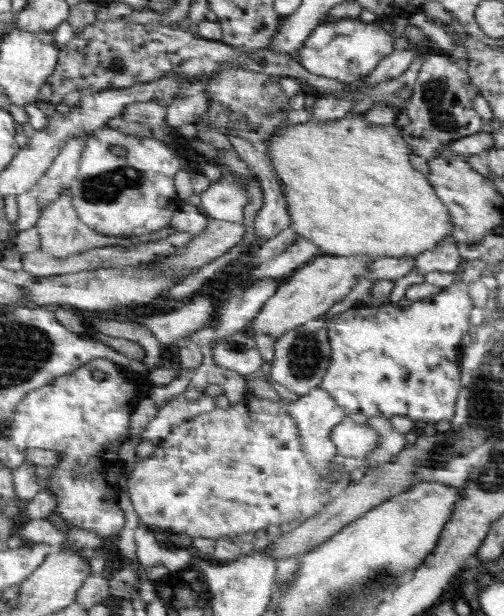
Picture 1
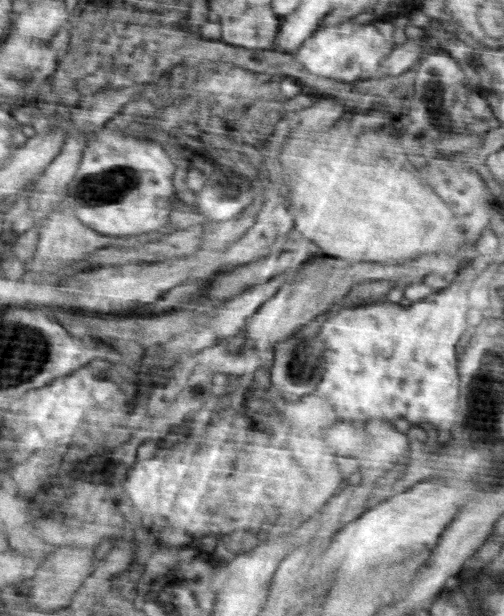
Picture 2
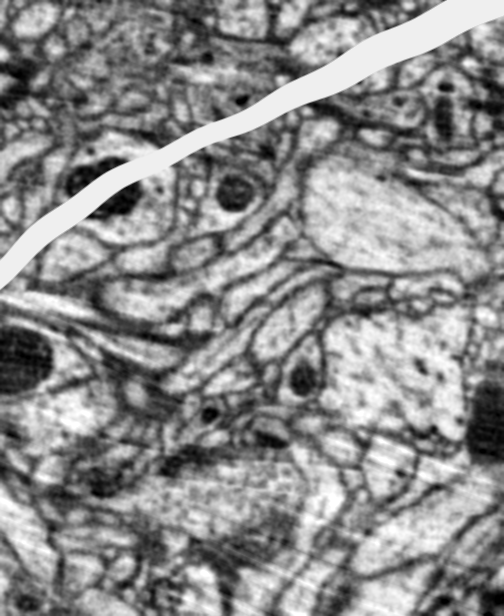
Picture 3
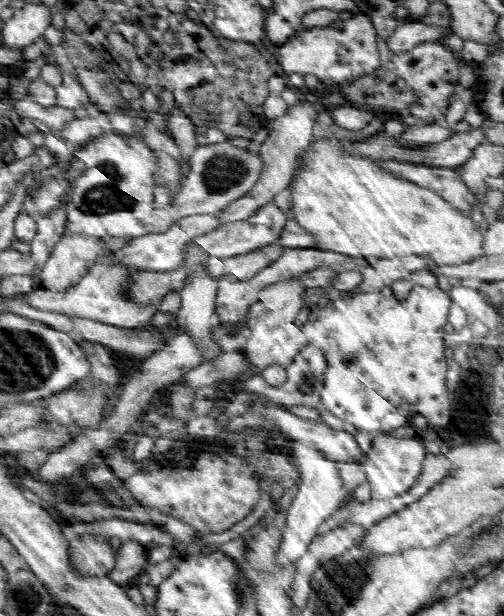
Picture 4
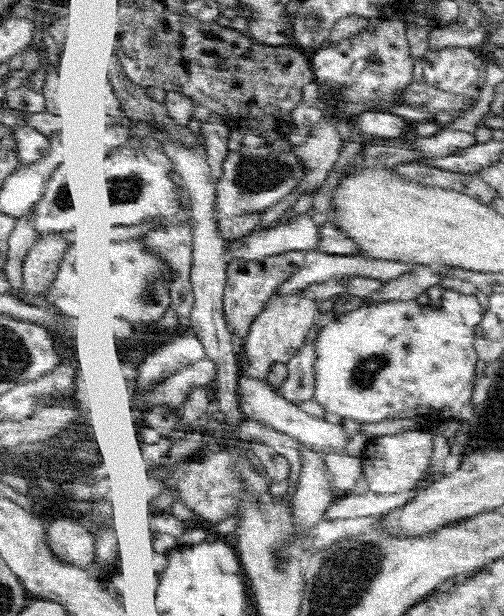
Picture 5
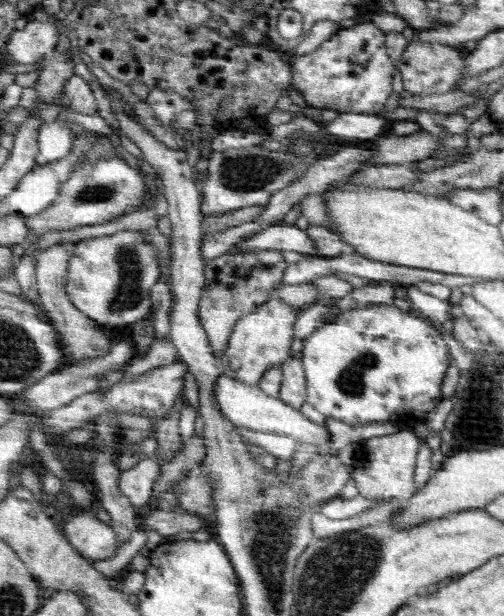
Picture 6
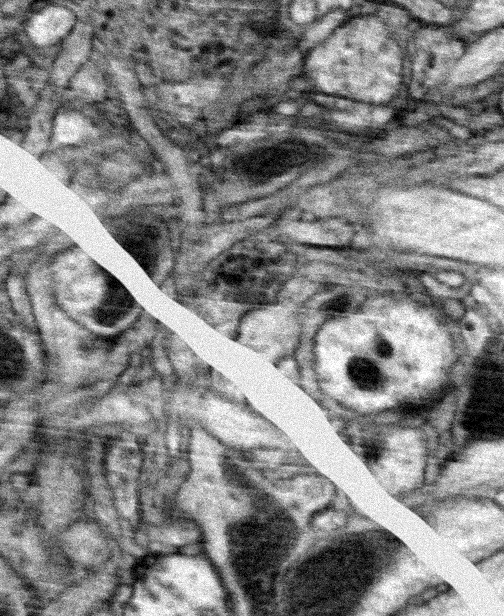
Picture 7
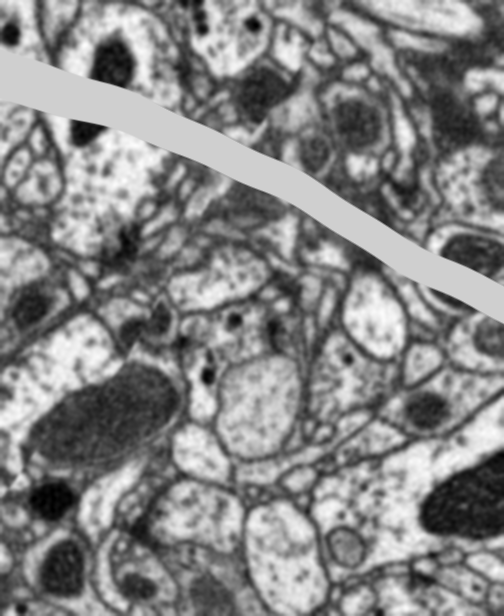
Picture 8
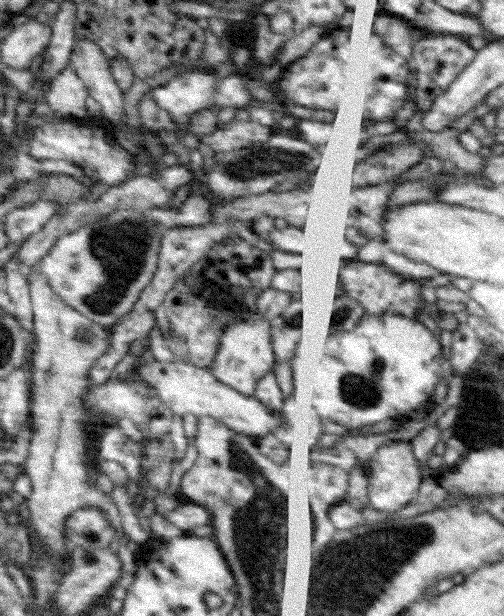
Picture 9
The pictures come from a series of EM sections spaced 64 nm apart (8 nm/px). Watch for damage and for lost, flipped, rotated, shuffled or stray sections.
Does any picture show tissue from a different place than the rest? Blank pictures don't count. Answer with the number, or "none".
8

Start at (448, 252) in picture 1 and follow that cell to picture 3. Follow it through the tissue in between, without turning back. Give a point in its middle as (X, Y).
(406, 287)

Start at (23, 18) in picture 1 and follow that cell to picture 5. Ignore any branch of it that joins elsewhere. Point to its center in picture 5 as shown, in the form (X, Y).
(15, 34)

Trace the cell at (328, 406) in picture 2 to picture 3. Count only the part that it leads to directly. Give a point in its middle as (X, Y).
(257, 586)

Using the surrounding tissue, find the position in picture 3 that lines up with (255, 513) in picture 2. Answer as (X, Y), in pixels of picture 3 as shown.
(264, 527)

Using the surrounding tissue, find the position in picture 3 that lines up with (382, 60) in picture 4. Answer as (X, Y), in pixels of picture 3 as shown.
(401, 81)

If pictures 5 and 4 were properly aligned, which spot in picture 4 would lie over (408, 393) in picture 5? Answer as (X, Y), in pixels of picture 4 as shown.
(382, 387)

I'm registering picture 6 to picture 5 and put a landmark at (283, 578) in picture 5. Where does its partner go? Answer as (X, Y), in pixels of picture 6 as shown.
(272, 579)

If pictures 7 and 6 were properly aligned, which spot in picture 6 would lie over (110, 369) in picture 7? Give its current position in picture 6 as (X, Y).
(119, 359)

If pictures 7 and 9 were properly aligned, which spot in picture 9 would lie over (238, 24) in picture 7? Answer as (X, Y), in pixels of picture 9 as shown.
(217, 32)

